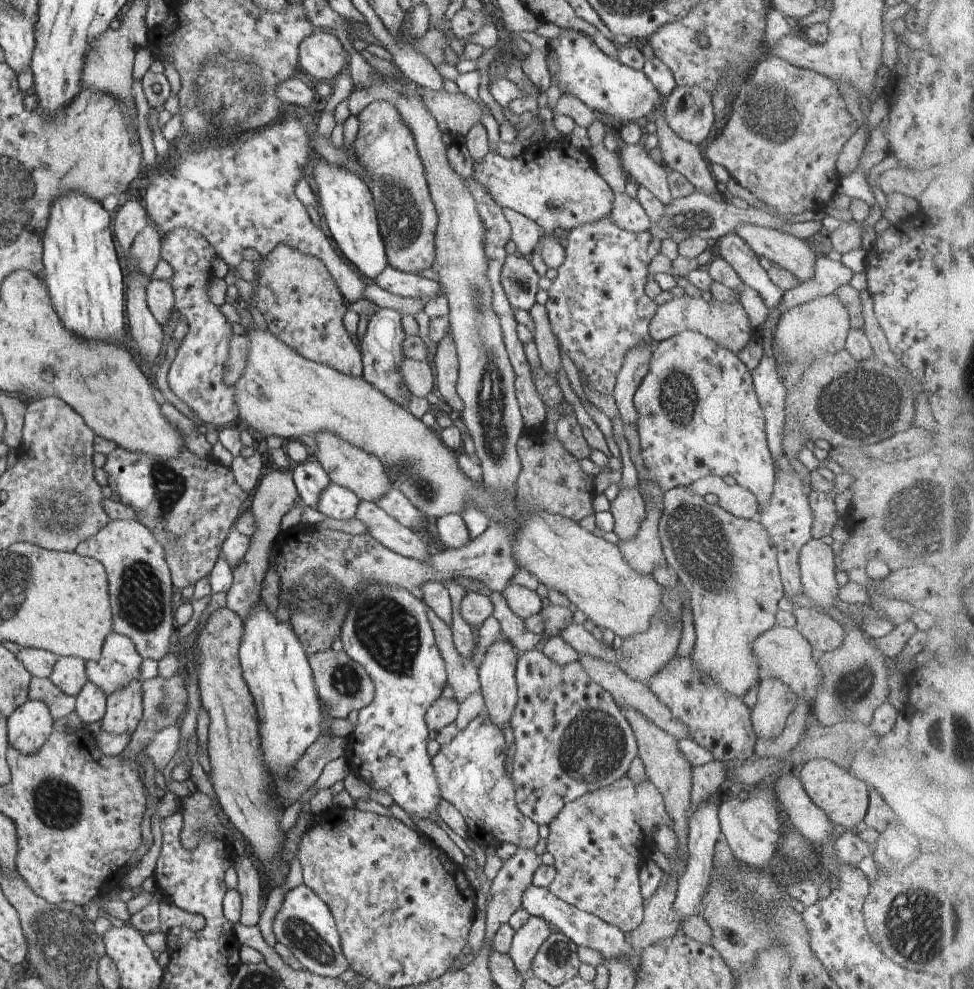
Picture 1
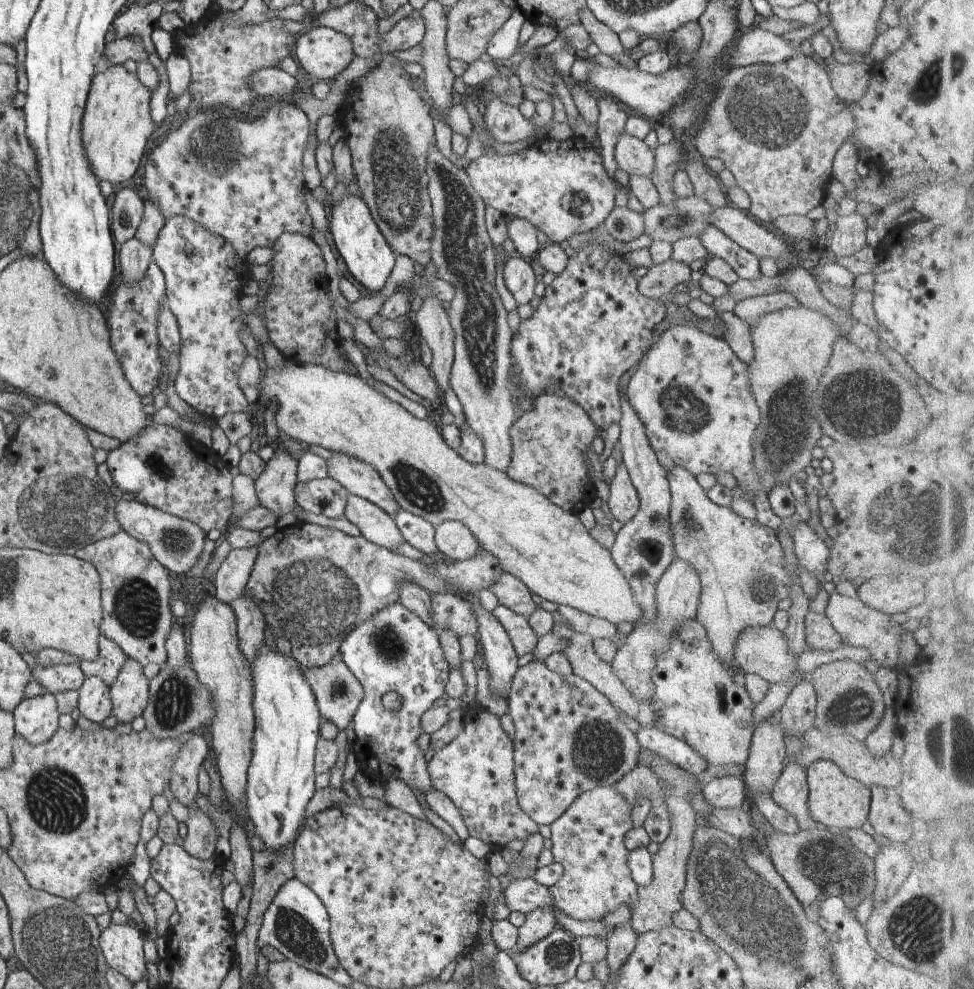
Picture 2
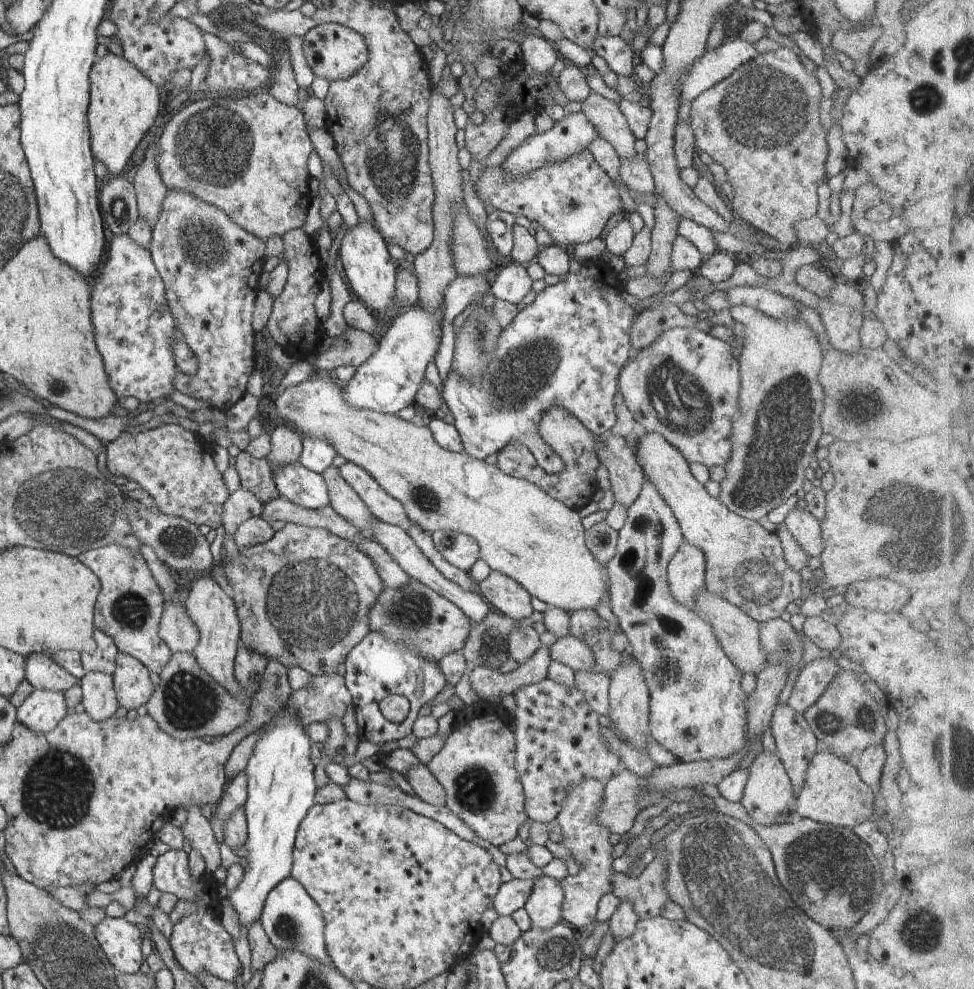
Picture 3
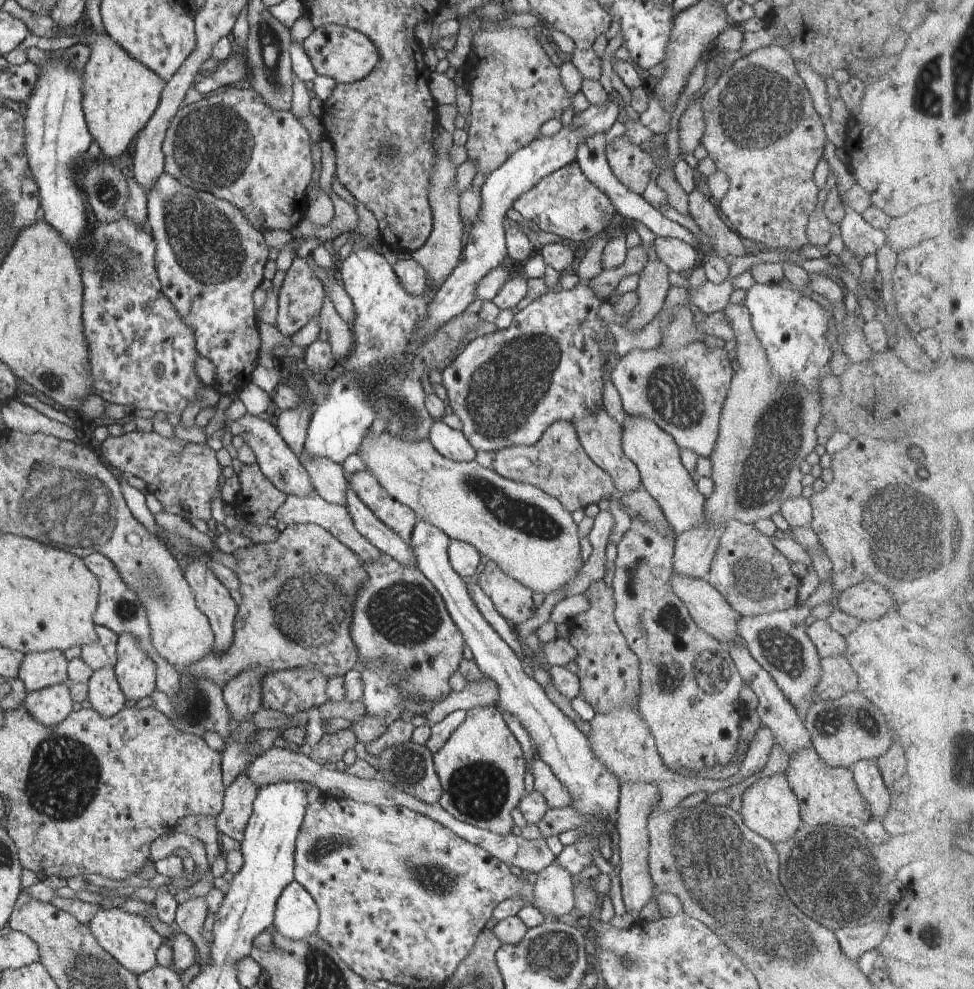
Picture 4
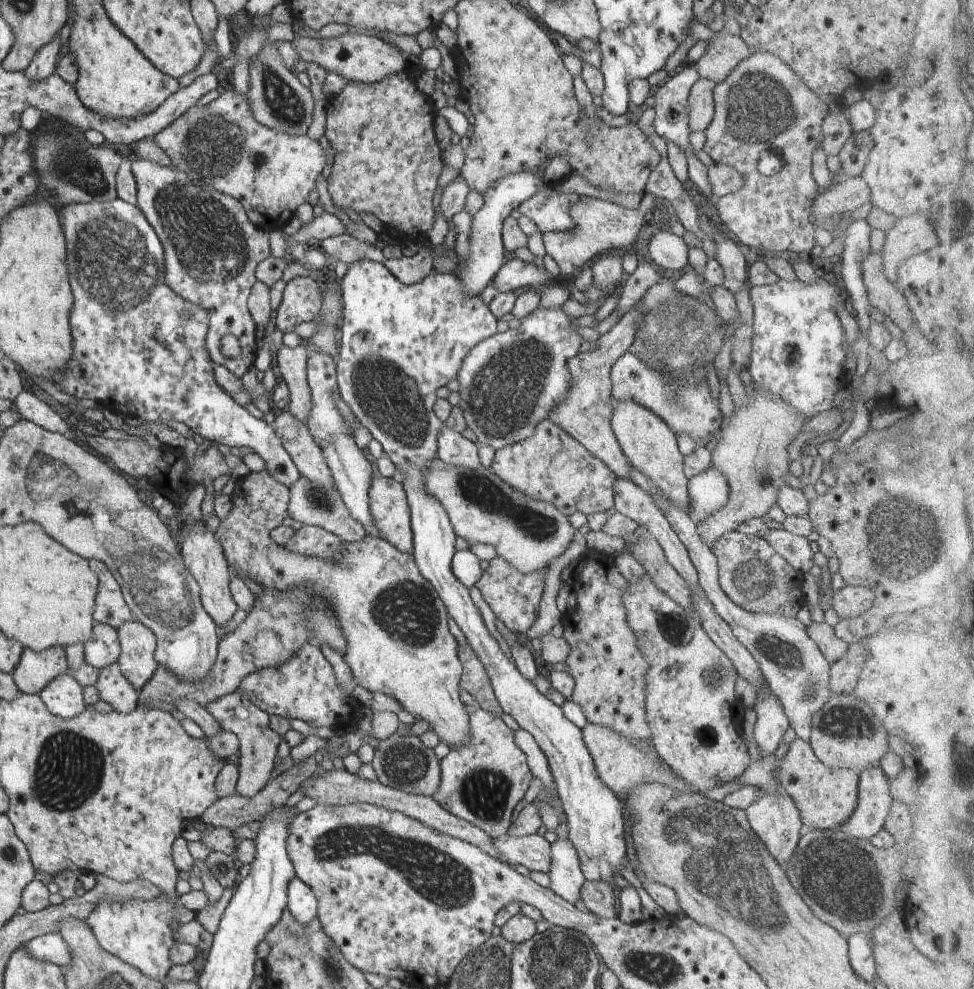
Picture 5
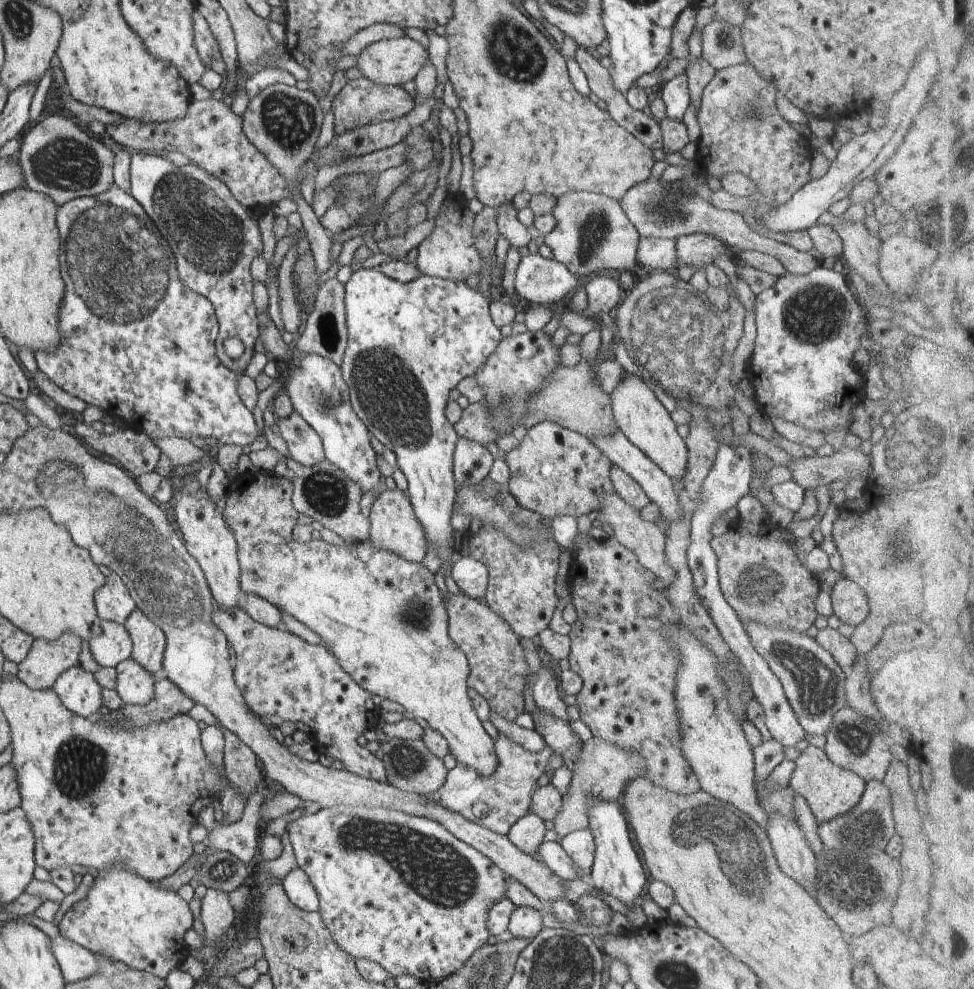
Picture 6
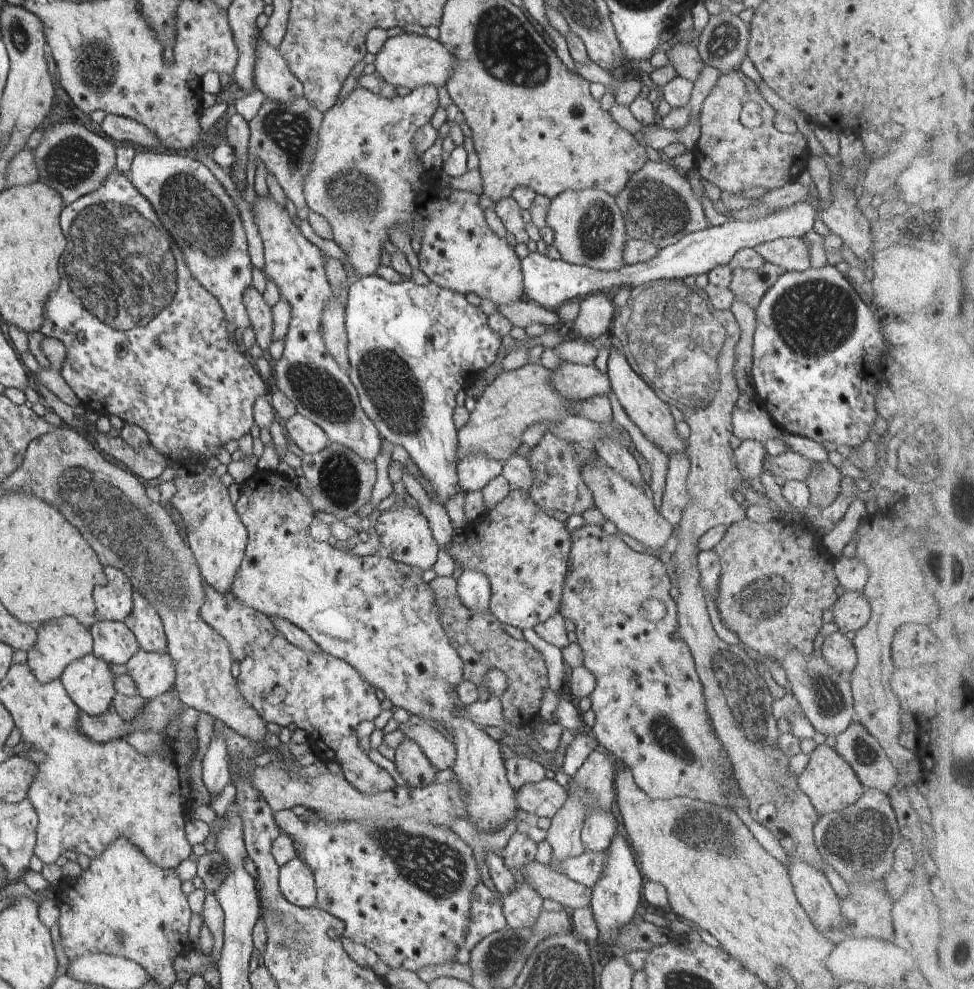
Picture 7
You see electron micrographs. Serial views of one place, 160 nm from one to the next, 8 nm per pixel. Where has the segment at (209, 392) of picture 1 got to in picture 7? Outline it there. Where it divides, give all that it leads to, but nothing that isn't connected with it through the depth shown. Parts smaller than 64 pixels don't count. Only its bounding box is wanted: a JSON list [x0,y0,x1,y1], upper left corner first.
[127,153,252,348]

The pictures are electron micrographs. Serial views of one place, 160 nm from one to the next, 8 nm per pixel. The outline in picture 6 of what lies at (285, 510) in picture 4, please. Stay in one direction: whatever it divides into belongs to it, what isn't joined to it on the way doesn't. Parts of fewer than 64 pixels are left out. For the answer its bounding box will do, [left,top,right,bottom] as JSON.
[284,457,370,544]

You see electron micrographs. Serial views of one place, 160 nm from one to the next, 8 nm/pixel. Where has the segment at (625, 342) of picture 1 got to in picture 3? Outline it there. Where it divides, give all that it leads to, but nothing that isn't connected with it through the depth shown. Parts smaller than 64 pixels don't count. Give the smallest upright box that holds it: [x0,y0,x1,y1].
[440,264,636,474]

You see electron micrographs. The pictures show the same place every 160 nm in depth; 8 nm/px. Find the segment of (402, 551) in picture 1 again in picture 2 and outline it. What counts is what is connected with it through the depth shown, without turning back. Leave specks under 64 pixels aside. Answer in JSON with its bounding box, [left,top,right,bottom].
[343,494,403,550]

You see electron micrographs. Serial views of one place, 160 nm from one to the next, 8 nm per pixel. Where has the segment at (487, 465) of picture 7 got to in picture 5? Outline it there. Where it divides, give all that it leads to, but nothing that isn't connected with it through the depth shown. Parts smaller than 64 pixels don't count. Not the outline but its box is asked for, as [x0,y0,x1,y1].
[436,426,481,470]

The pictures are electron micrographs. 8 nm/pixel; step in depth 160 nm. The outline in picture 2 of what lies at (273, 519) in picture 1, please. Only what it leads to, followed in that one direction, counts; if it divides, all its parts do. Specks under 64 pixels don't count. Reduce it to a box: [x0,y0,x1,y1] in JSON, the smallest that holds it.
[230,443,297,664]

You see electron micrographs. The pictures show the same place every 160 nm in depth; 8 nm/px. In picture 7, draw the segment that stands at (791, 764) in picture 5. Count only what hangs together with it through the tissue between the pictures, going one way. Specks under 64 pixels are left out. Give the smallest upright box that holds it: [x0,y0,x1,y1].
[796,743,865,816]

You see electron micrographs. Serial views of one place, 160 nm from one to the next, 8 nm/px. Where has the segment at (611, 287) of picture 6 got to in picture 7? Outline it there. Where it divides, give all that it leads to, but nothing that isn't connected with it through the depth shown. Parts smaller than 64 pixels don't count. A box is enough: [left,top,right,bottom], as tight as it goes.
[570,293,617,342]

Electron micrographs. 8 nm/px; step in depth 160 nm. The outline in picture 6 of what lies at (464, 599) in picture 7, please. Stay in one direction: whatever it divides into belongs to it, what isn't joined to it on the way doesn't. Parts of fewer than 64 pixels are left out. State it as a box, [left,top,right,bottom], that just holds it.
[449,557,488,599]

